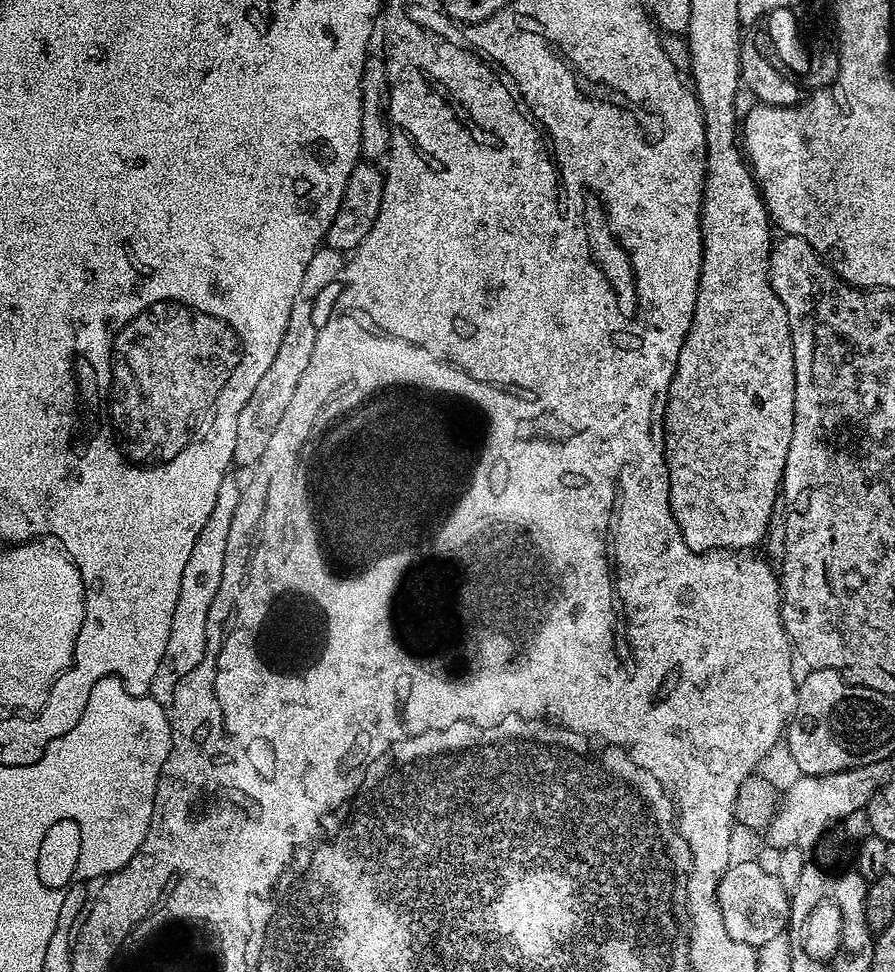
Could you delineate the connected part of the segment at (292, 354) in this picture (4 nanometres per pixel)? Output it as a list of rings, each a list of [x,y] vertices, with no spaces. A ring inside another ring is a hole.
[[[290,326],[286,334],[282,334],[282,346],[278,346],[278,354],[274,354],[274,362],[266,374],[262,374],[262,382],[254,386],[254,394],[242,406],[242,414],[238,414],[238,434],[234,441],[232,459],[237,465],[251,469],[261,463],[266,450],[272,446],[272,435],[277,432],[282,422],[282,414],[295,397],[294,386],[298,386],[298,378],[302,378],[302,370],[312,363],[312,351],[318,343],[315,335],[307,336],[297,326]]]

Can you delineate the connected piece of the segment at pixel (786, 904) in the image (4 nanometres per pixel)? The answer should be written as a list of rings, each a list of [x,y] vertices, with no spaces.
[[[748,858],[737,862],[731,863],[728,871],[718,879],[714,898],[730,938],[734,938],[737,944],[759,948],[785,933],[792,900],[778,877],[765,873],[755,860]]]

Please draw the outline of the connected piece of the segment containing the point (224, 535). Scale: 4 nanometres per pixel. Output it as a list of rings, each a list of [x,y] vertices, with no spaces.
[[[226,478],[218,486],[218,502],[202,526],[202,534],[193,542],[190,558],[186,561],[186,570],[182,570],[182,587],[176,592],[174,614],[168,621],[166,654],[160,657],[158,670],[152,672],[151,697],[165,706],[176,699],[177,688],[183,685],[189,674],[204,663],[208,656],[210,643],[210,617],[219,597],[220,588],[224,585],[224,567],[226,566],[226,541],[232,537],[234,514],[240,511],[242,484],[232,478]]]

